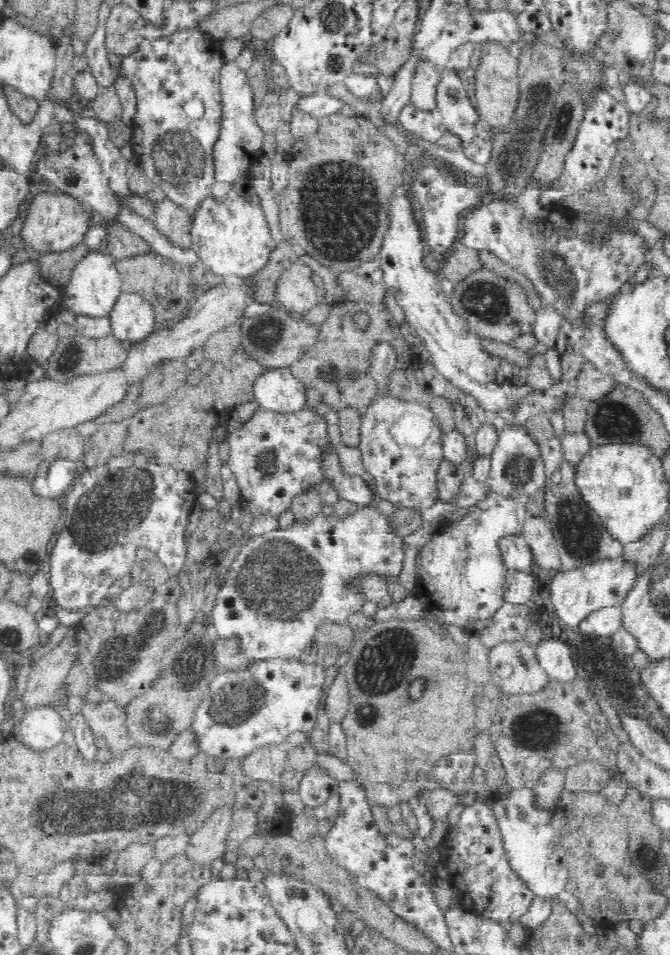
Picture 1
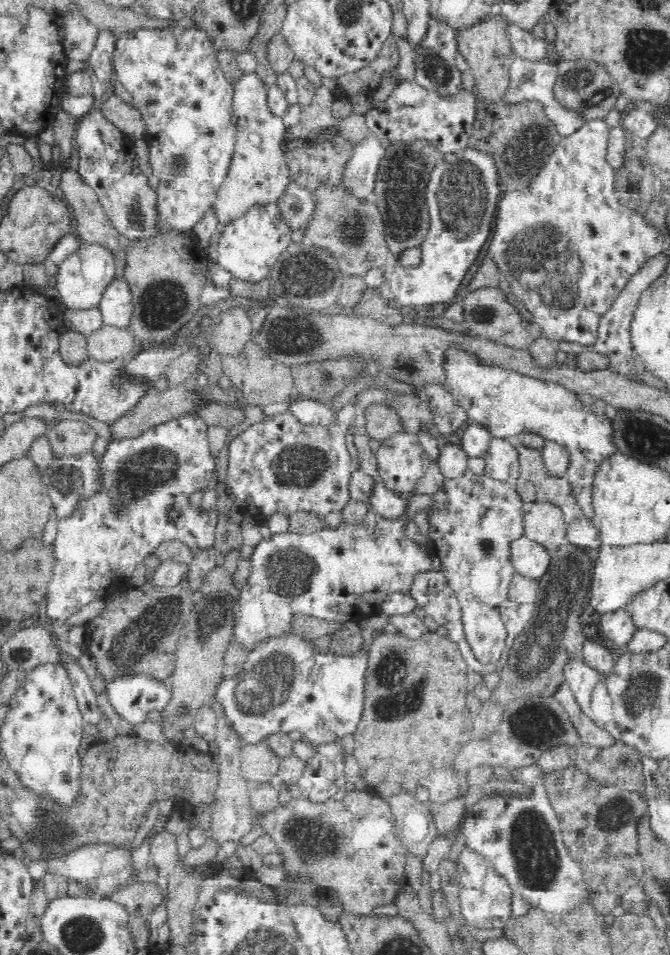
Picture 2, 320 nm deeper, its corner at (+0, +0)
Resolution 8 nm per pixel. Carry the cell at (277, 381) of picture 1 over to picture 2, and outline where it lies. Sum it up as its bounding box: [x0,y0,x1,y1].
[287,393,335,425]

